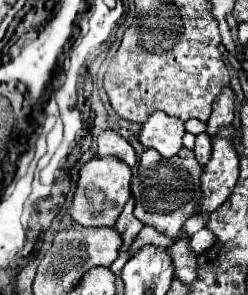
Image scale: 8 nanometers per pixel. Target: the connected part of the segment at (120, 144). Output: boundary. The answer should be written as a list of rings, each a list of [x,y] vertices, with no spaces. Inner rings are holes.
[[[104,130],[98,140],[98,156],[116,156],[128,166],[136,164],[136,152],[134,148],[116,132],[116,130]]]

